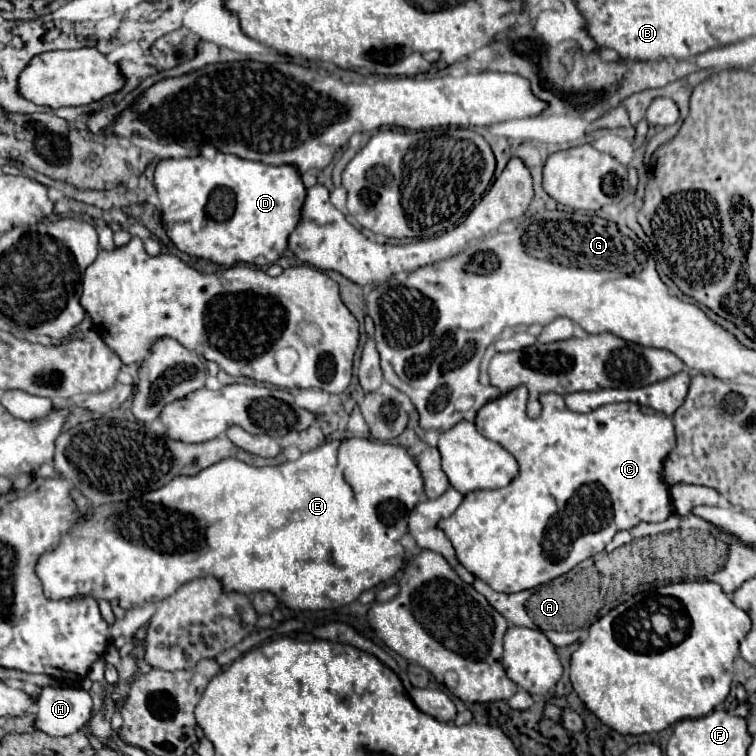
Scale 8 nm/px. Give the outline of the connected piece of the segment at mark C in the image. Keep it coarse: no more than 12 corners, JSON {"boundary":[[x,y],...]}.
{"boundary":[[521,385],[477,431],[519,475],[439,521],[491,589],[673,515],[673,421]]}

